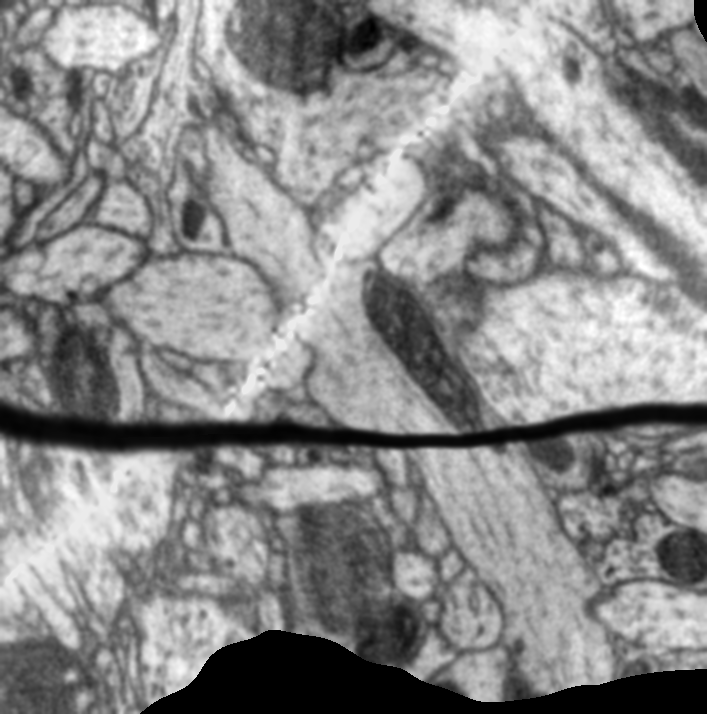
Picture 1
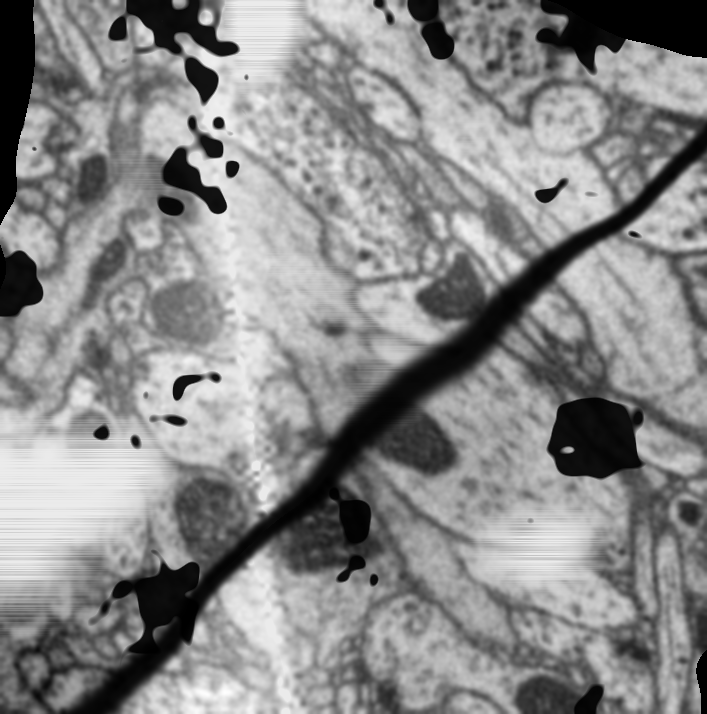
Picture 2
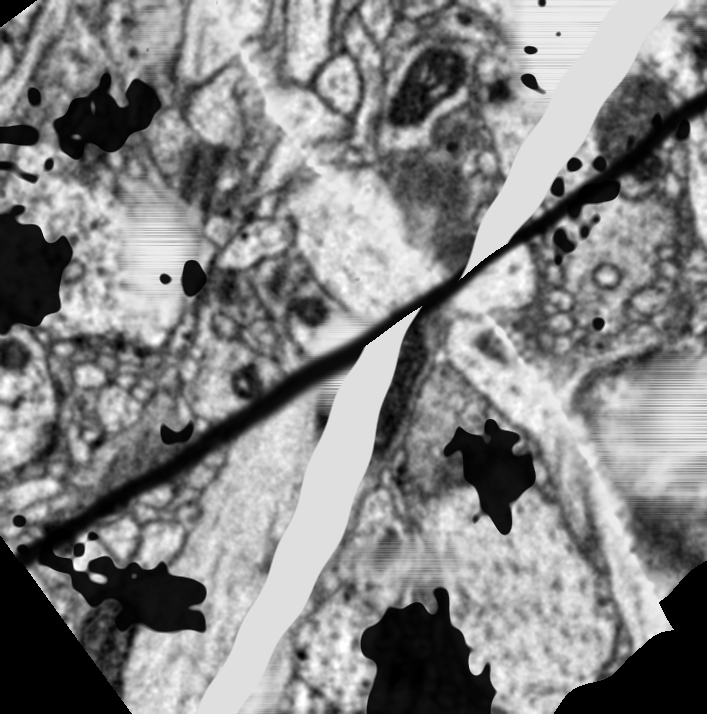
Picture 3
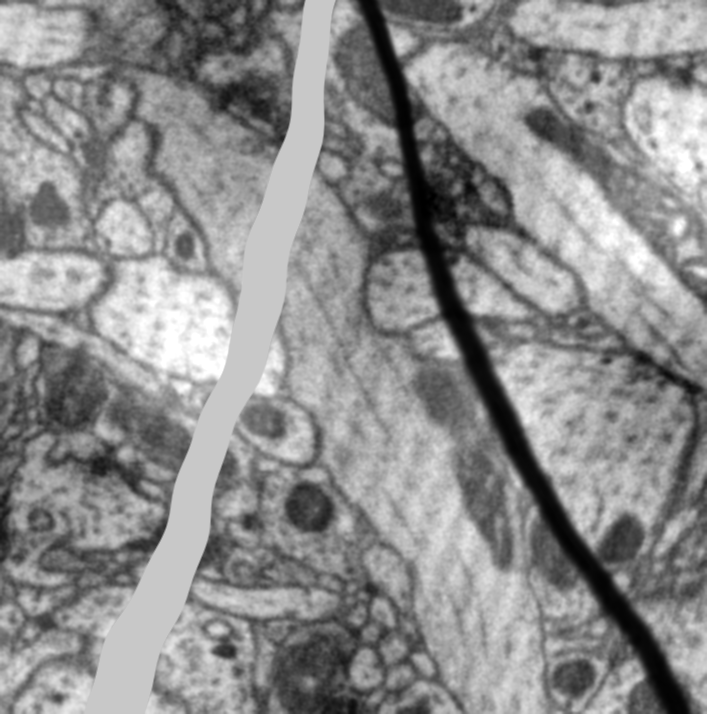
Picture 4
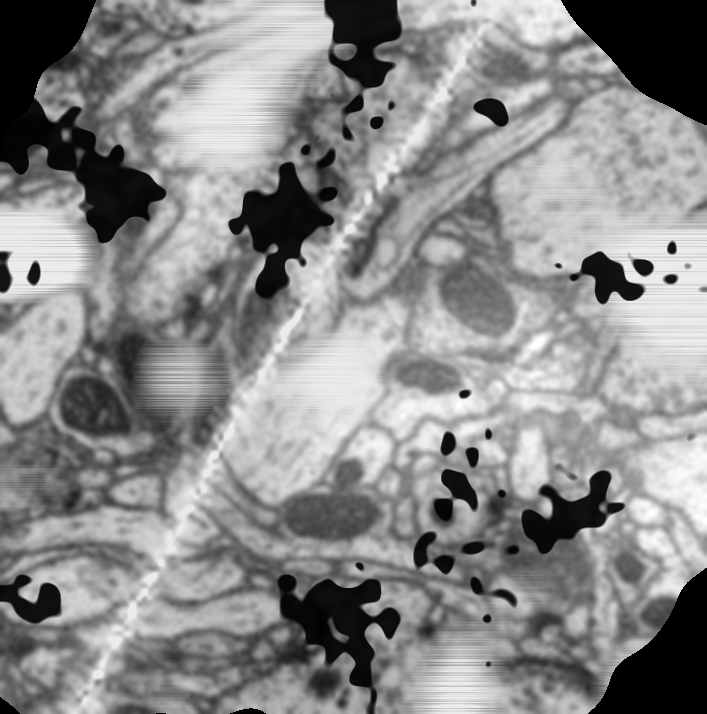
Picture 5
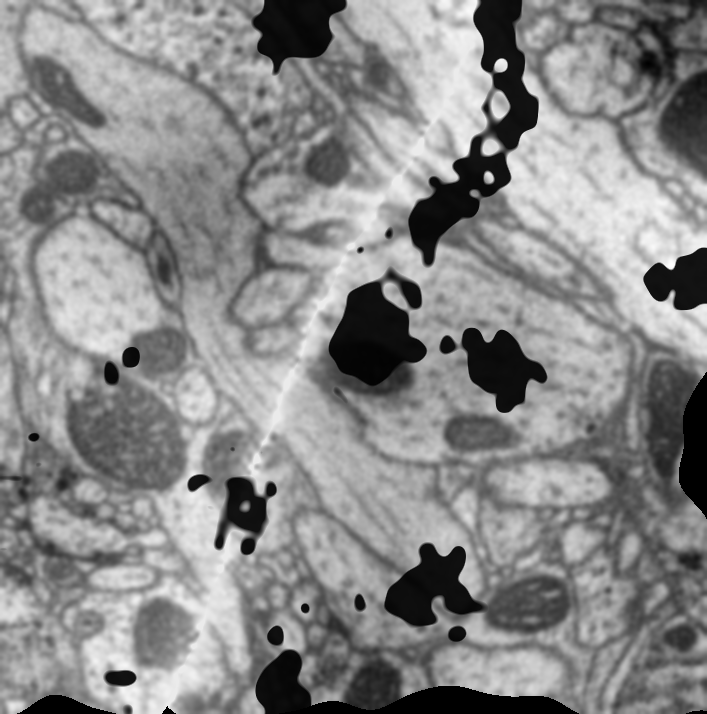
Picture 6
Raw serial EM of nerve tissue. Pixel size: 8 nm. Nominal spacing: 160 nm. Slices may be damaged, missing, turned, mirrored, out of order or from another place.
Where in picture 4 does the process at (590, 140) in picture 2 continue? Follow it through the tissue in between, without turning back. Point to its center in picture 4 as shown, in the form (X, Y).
(655, 27)

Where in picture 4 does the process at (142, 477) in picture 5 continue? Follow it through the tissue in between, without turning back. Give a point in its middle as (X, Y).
(123, 231)

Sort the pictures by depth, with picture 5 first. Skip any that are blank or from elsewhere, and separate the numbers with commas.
5, 3, 1, 4, 6, 2

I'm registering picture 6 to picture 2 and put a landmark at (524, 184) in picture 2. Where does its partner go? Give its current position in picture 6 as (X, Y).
(408, 50)

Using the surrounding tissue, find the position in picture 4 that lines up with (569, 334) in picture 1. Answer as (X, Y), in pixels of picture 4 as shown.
(550, 406)

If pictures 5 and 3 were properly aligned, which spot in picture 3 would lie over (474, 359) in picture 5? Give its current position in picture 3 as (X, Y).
(395, 445)

